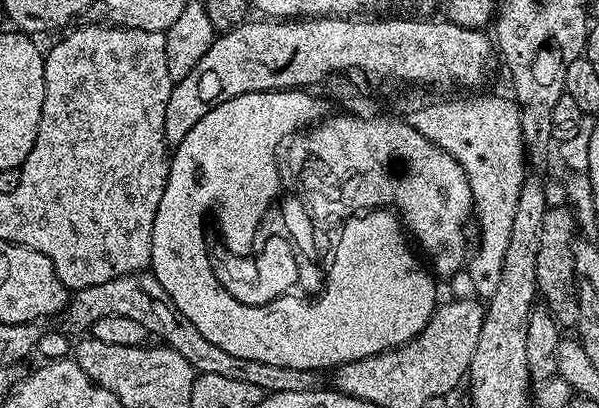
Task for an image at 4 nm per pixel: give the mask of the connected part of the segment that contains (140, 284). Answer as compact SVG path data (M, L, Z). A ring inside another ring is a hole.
M152 272L128 273L119 279L107 279L107 283L76 290L69 298L67 312L64 314L64 328L70 334L81 335L92 330L99 319L115 315L123 315L123 319L135 319L135 323L144 327L146 334L153 336L154 333L157 336L154 338L179 351L197 373L238 376L237 358L227 355L227 351L222 351L220 347L215 347L215 343L207 343L207 339L203 339L203 335L195 331L191 319L187 319L187 315L183 315L183 311L179 311L179 307L171 303L171 295L163 291L159 279L155 279Z

